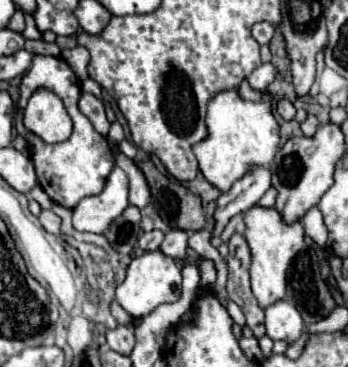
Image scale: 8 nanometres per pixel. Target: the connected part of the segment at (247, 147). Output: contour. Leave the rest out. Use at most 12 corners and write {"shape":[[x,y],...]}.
{"shape":[[234,90],[208,102],[208,136],[192,146],[204,178],[226,192],[270,164],[280,126],[274,94]]}

